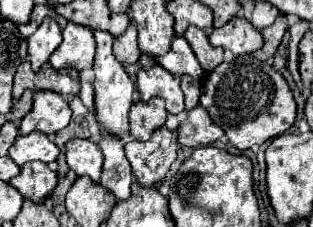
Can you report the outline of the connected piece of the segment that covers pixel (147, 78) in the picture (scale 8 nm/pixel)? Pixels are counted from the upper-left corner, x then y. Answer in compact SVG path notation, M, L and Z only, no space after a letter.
M152 65L150 69L138 71L138 91L142 101L150 101L152 97L162 97L166 101L168 113L182 113L184 111L184 95L180 89L180 79L168 73L160 65Z

